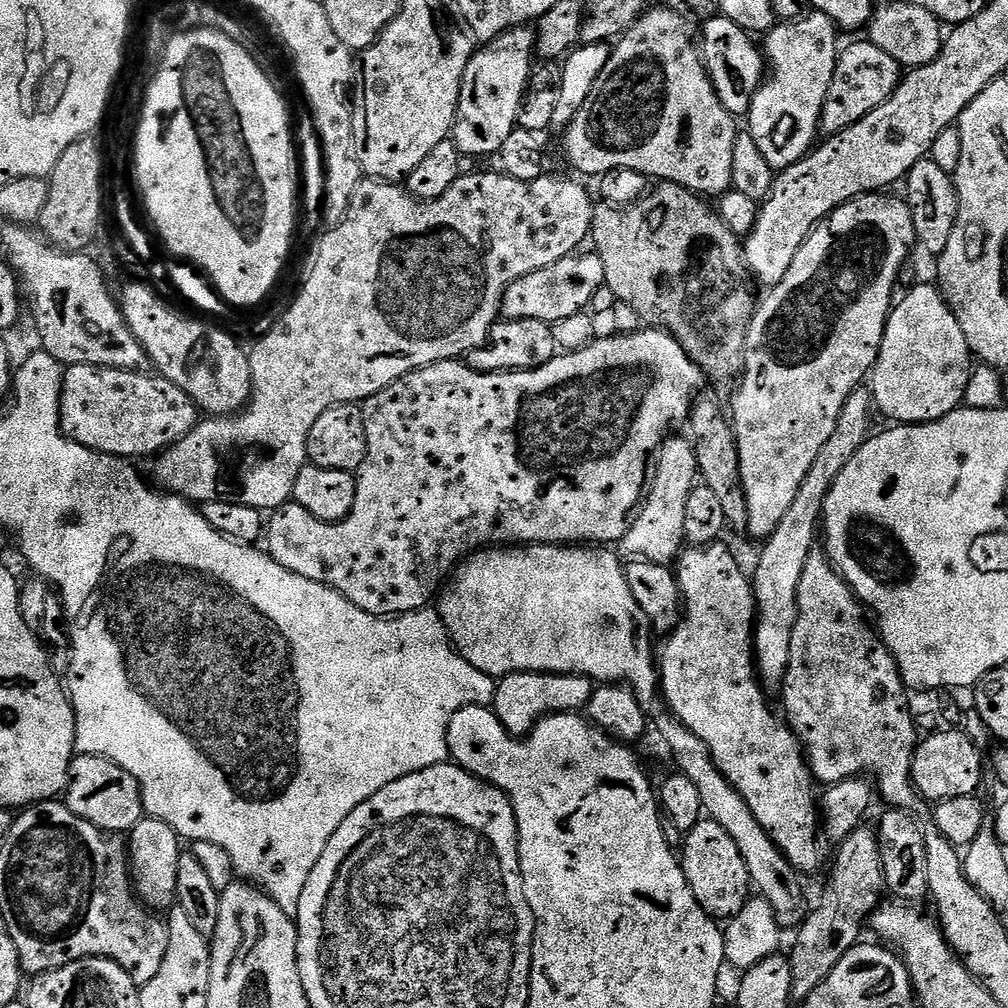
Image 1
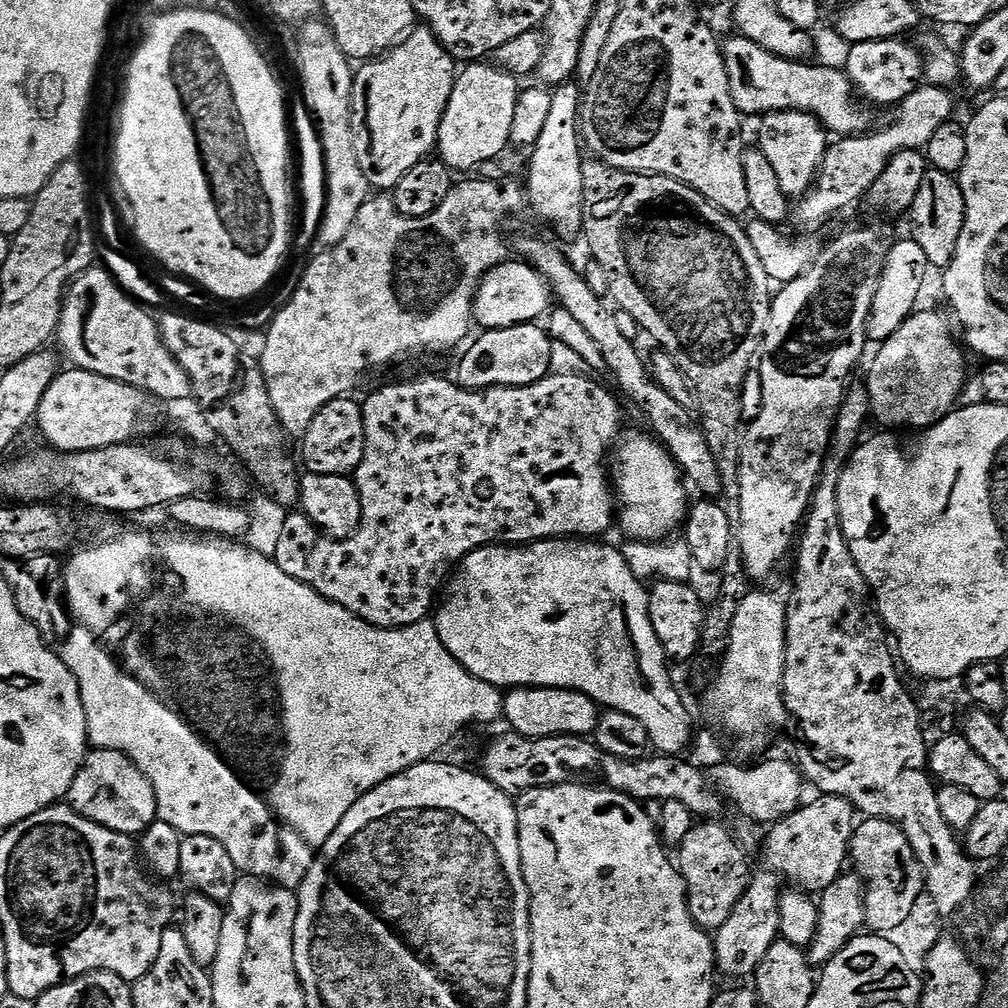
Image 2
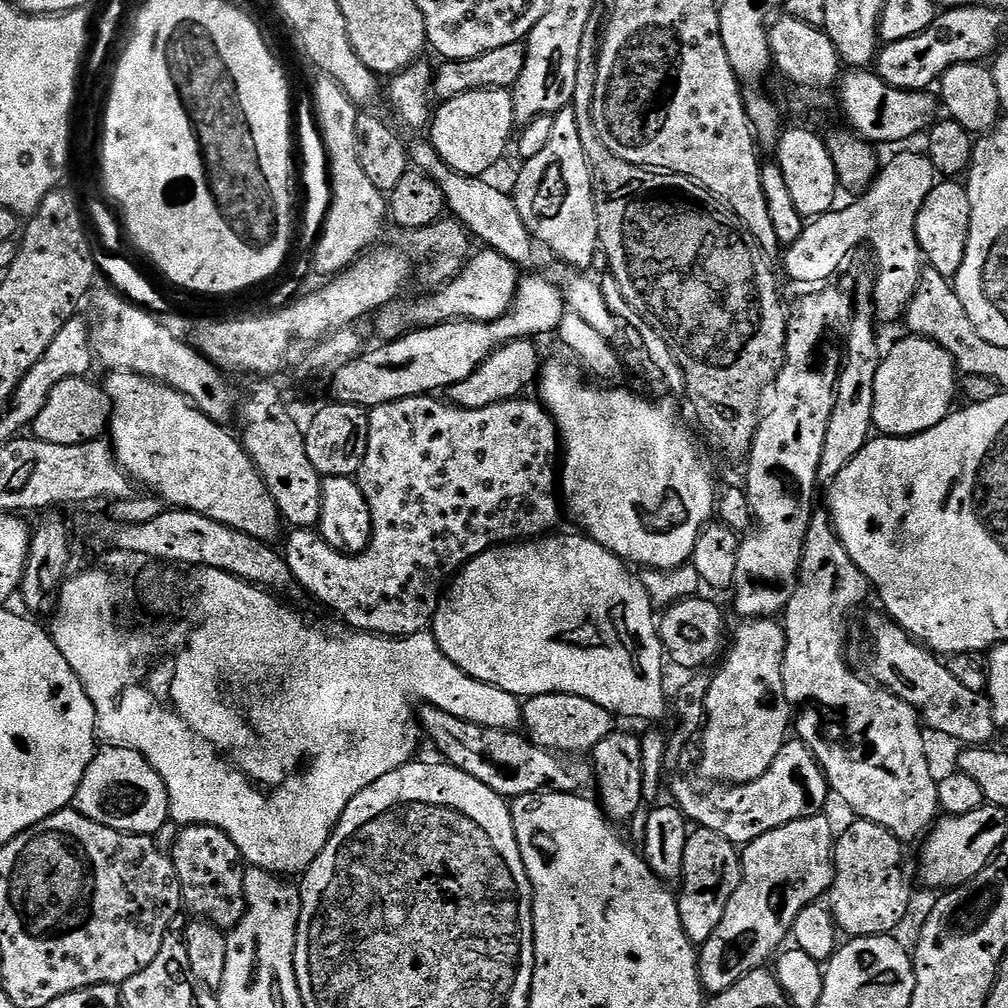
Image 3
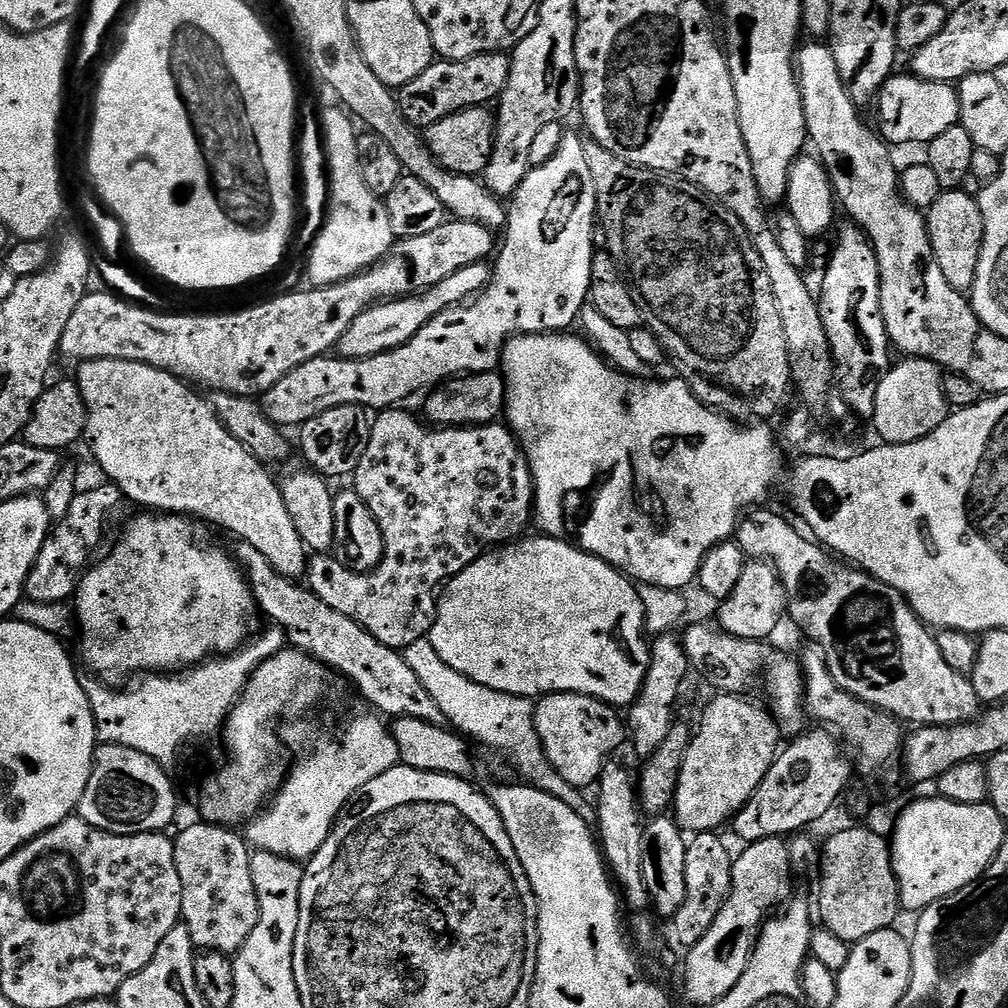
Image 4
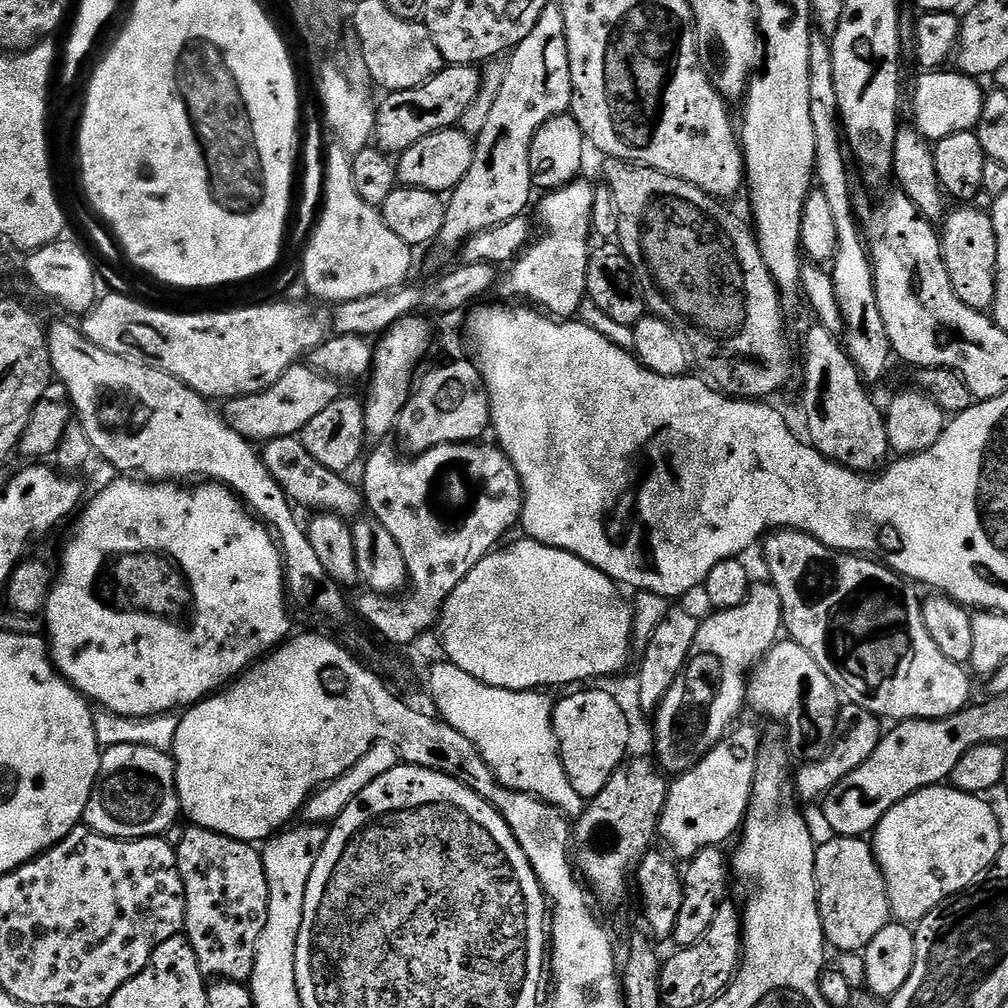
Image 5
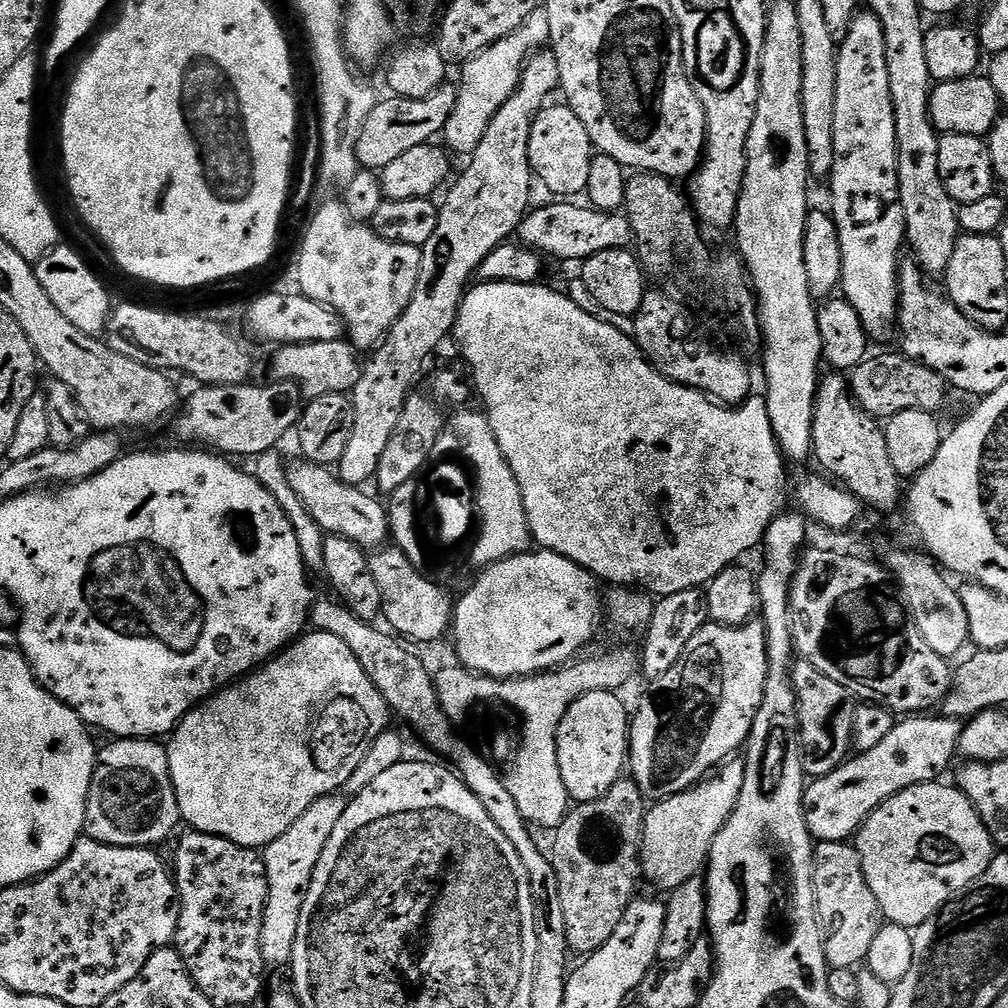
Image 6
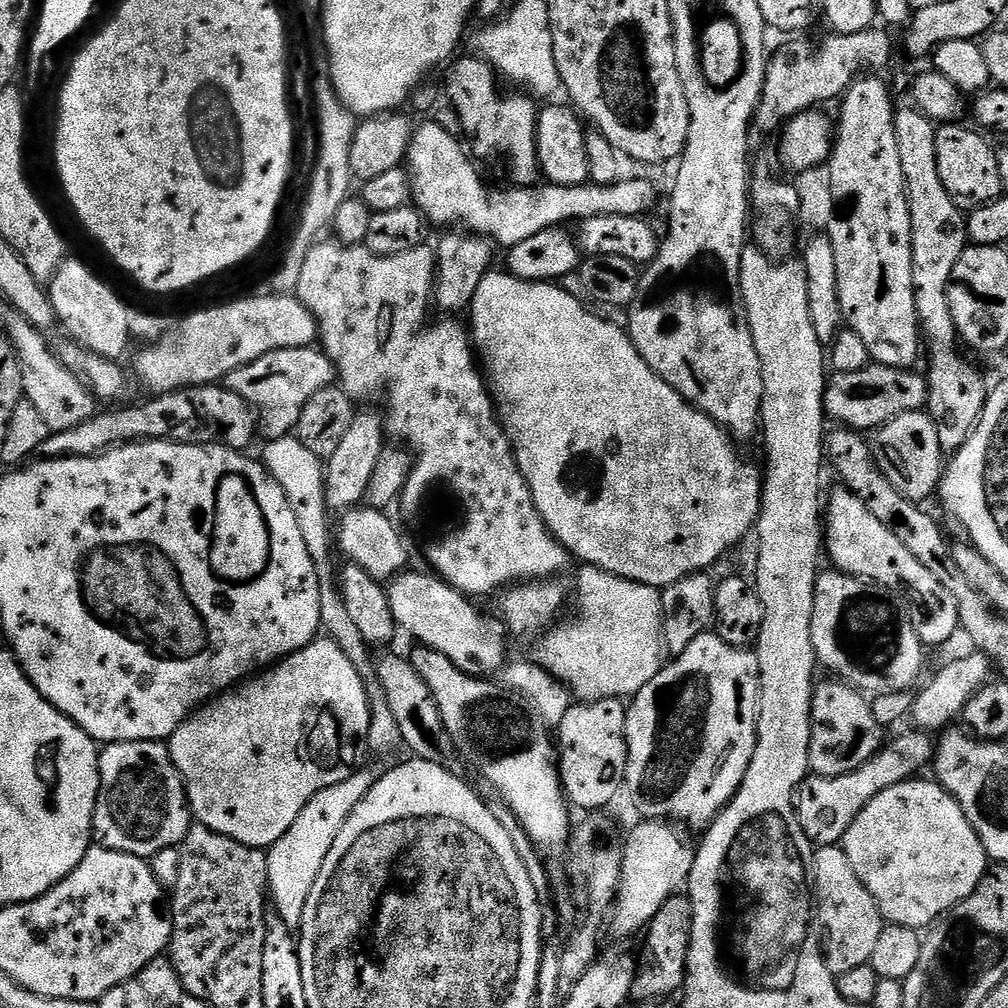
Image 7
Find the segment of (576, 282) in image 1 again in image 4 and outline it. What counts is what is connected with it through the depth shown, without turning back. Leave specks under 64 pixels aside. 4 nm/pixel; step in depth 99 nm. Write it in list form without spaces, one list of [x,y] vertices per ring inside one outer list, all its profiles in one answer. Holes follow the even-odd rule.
[[[487,263],[471,264],[462,266],[462,270],[458,270],[458,274],[450,274],[450,278],[442,278],[438,286],[426,292],[373,304],[362,314],[358,314],[358,318],[350,322],[350,330],[342,334],[338,345],[339,355],[346,360],[361,360],[410,342],[410,338],[414,338],[414,334],[418,334],[418,330],[422,330],[426,322],[430,322],[447,308],[457,307],[479,296],[487,288],[491,278],[492,269]]]

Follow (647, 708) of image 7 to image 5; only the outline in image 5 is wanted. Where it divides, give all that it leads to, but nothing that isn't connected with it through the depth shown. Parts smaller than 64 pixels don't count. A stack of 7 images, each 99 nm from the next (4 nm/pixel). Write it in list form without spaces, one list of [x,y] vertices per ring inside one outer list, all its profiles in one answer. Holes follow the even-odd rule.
[[[771,582],[753,583],[748,589],[748,596],[742,602],[742,606],[721,608],[711,614],[713,616],[708,621],[704,620],[699,625],[697,637],[693,642],[691,659],[678,674],[669,692],[665,694],[654,712],[654,760],[665,773],[688,772],[722,737],[732,731],[734,725],[741,719],[740,711],[745,711],[748,679],[754,665],[778,643],[782,636],[784,611],[778,590]]]

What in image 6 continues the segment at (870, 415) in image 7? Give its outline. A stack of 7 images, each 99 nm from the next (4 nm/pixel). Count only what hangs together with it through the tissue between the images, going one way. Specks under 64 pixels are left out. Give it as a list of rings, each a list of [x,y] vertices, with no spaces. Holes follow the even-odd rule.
[[[899,351],[896,352],[873,355],[852,369],[850,391],[854,399],[860,403],[862,410],[877,418],[891,418],[906,410],[940,414],[948,400],[948,392],[950,393],[948,381],[942,378],[942,374],[930,370],[930,366],[919,364]]]

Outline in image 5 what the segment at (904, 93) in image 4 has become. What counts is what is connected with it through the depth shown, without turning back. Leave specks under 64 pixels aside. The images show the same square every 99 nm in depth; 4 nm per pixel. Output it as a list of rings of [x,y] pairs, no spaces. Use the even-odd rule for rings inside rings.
[[[928,70],[916,80],[912,88],[912,120],[915,128],[925,140],[935,142],[950,134],[970,132],[982,118],[985,89],[980,89],[979,79],[965,76],[959,70]]]

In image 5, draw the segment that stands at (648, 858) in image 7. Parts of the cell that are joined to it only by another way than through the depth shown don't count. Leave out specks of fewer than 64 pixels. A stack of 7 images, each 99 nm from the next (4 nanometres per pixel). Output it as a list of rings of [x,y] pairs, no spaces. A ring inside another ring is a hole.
[[[741,723],[733,727],[728,735],[722,737],[699,762],[688,772],[679,773],[676,780],[667,785],[668,797],[665,800],[664,812],[661,814],[659,835],[669,849],[676,848],[677,857],[691,858],[697,856],[704,848],[723,845],[723,840],[728,840],[741,831],[744,818],[748,814],[752,803],[752,783],[756,773],[756,763],[758,762],[758,750],[762,732],[750,725]]]

